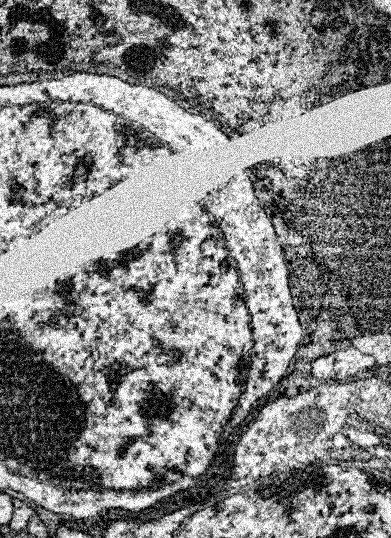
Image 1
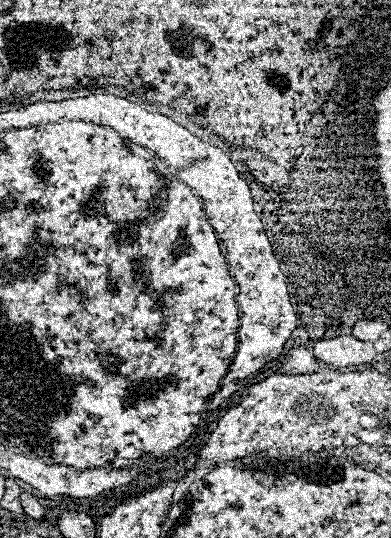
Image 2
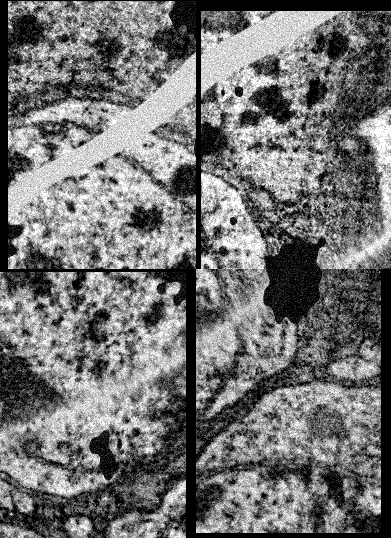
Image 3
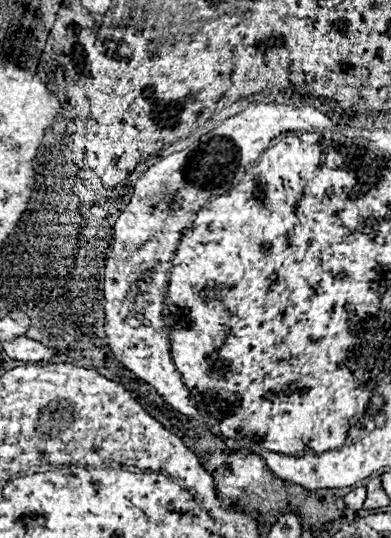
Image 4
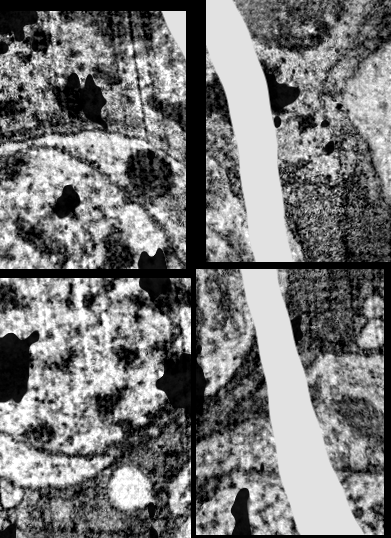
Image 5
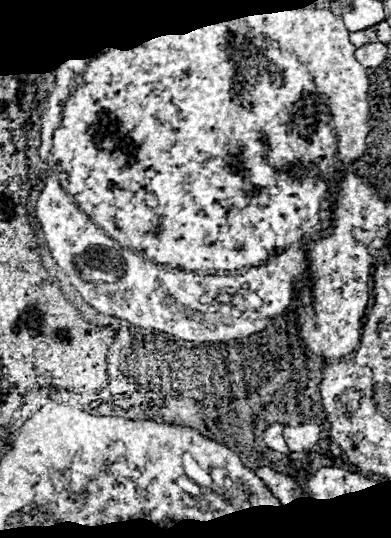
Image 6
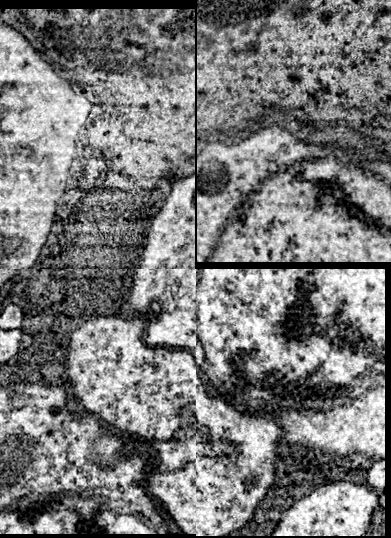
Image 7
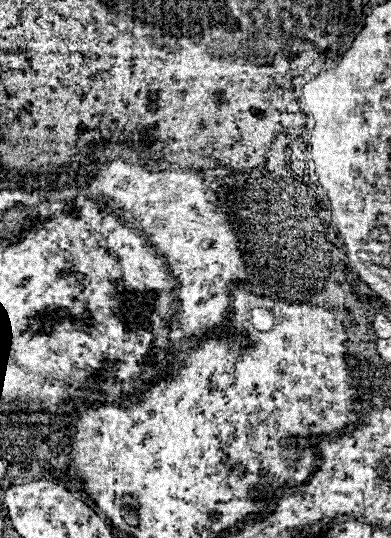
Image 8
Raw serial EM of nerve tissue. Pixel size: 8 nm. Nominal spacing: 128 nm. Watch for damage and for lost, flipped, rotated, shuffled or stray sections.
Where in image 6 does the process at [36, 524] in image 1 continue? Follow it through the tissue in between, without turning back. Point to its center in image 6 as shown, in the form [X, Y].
[376, 54]

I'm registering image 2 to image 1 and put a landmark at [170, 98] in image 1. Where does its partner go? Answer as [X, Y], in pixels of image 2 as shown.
[181, 121]

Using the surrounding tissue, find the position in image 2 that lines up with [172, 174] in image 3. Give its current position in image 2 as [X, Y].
[165, 150]

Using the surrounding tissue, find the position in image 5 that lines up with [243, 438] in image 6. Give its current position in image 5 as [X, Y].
[377, 279]

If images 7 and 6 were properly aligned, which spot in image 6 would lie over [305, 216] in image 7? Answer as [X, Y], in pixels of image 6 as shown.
[132, 168]

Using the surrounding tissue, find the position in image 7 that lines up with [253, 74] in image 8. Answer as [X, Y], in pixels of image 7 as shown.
[139, 88]

